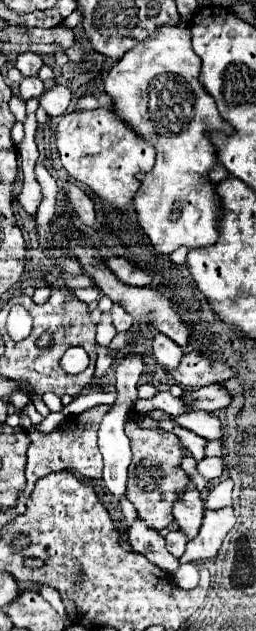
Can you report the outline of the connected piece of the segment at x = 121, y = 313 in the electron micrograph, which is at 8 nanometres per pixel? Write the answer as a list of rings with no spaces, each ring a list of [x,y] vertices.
[[[114,304],[112,306],[112,324],[116,326],[118,332],[124,332],[134,324],[134,318],[120,304]]]

